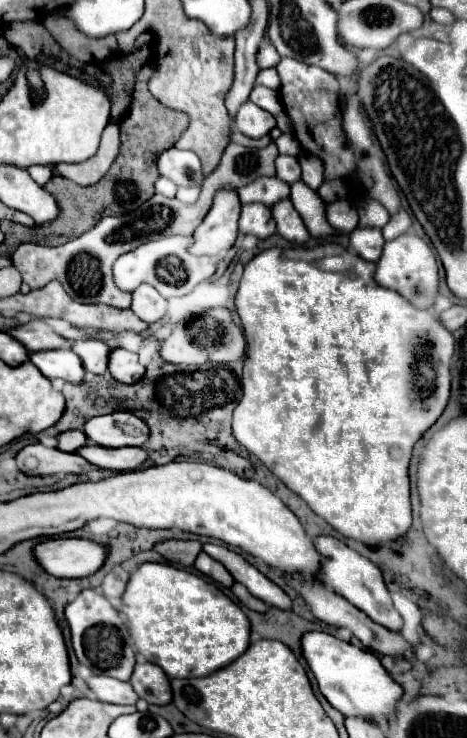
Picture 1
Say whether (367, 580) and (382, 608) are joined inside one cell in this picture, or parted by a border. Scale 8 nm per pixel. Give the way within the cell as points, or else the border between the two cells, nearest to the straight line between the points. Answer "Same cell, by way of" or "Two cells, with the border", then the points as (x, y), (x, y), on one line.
Same cell, by way of (383, 603)

